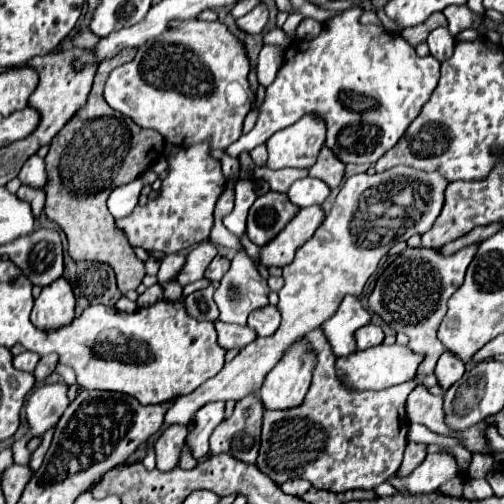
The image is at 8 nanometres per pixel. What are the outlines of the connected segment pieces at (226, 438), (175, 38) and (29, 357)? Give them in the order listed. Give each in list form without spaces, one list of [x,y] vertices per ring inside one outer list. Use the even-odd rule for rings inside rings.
[[[244,397],[234,413],[222,421],[210,437],[210,455],[228,453],[244,463],[254,463],[260,445],[262,403],[258,397]]]
[[[192,19],[184,21],[182,25],[174,23],[162,37],[150,39],[146,45],[142,45],[130,63],[116,67],[106,81],[104,97],[112,109],[132,117],[142,127],[160,131],[164,139],[174,145],[188,147],[208,141],[212,149],[226,149],[242,135],[244,117],[248,115],[256,97],[250,87],[248,73],[250,61],[246,45],[224,23]]]
[[[24,351],[24,353],[20,353],[20,355],[14,357],[14,367],[20,369],[20,371],[34,371],[34,367],[36,367],[38,361],[40,361],[38,353]]]

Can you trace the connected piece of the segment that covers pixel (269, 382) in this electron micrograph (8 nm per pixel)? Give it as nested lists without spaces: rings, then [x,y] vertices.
[[[306,339],[294,341],[278,365],[268,373],[260,399],[268,409],[290,409],[302,403],[312,379],[312,371],[316,367],[314,351],[308,347]]]

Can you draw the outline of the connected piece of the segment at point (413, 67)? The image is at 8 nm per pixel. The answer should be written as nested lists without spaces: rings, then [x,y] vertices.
[[[352,5],[350,9],[330,17],[322,25],[322,33],[312,41],[292,43],[288,47],[284,55],[284,65],[280,67],[274,83],[266,89],[266,99],[260,107],[260,115],[254,129],[242,135],[238,143],[226,149],[230,157],[238,159],[244,151],[252,151],[256,145],[268,141],[282,127],[296,123],[304,113],[316,113],[324,117],[328,125],[326,143],[344,163],[374,165],[388,149],[392,149],[398,143],[408,125],[420,113],[422,105],[428,101],[430,93],[436,89],[440,79],[440,63],[432,55],[418,57],[414,47],[404,37],[392,35],[376,25],[362,25],[362,13],[364,9],[360,5]]]

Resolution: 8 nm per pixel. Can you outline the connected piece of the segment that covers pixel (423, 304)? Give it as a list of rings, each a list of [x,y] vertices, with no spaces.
[[[474,243],[474,245],[466,245],[462,247],[460,251],[456,251],[454,255],[444,255],[440,253],[440,249],[434,249],[434,247],[406,247],[396,259],[392,265],[386,267],[386,271],[378,277],[376,281],[376,287],[372,291],[372,295],[368,297],[368,307],[372,313],[380,315],[394,331],[402,331],[410,337],[410,351],[418,353],[418,355],[424,355],[424,361],[418,365],[418,371],[416,371],[416,379],[422,379],[426,375],[432,375],[434,373],[434,367],[436,367],[436,361],[438,357],[444,353],[444,345],[438,341],[438,327],[442,323],[442,317],[446,315],[448,311],[448,299],[454,295],[454,291],[462,285],[464,281],[464,273],[466,273],[466,267],[470,265],[470,261],[474,259],[476,251],[478,251],[478,245],[480,243]]]

